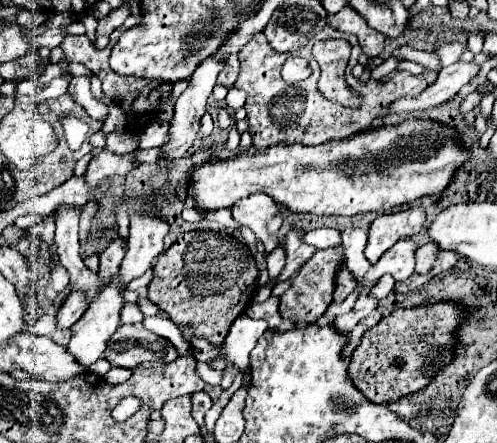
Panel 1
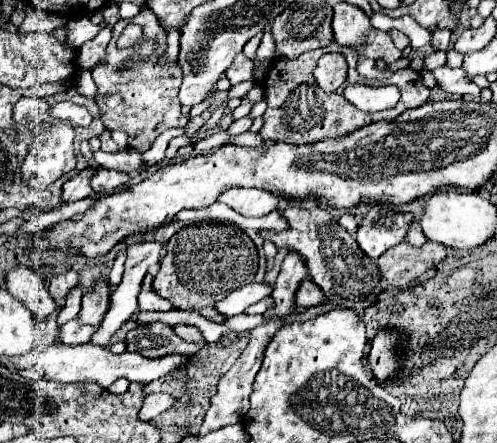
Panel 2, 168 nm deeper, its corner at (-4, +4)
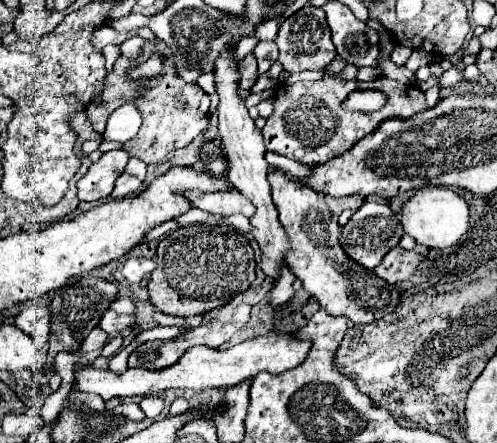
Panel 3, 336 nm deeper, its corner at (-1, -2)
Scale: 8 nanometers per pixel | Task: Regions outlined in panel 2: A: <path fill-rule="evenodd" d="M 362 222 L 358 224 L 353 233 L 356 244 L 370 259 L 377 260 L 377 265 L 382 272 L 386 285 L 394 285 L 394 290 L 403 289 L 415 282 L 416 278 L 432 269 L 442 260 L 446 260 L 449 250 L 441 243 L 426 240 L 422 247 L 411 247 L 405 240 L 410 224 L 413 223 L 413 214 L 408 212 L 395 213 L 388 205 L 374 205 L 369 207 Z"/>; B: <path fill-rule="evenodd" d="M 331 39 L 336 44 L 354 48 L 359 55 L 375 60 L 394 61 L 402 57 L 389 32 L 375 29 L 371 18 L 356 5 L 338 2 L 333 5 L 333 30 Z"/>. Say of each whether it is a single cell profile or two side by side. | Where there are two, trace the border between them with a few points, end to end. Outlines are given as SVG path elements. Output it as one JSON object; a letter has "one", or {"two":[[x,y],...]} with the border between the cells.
{"A":{"two":[[404,240],[391,246],[376,259]]},"B":"one"}

